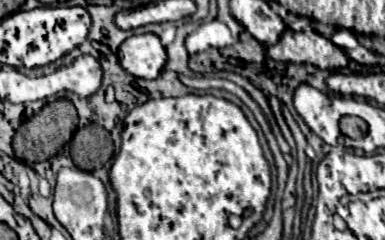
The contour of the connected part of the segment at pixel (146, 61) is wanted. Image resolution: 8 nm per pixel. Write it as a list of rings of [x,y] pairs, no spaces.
[[[140,34],[130,36],[120,44],[118,60],[128,74],[144,80],[154,80],[164,70],[168,56],[156,34]]]

